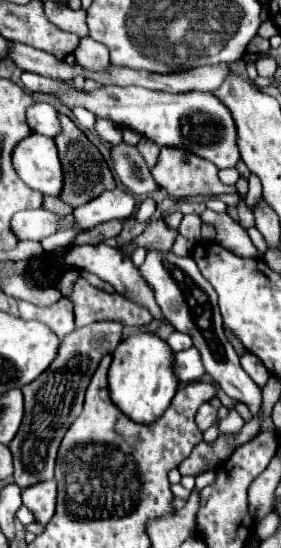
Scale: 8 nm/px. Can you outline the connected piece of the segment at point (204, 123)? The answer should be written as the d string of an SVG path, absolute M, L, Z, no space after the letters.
M32 72L22 74L22 84L28 90L56 94L62 104L68 108L84 106L100 118L108 118L120 128L132 128L140 132L144 138L154 140L158 146L176 146L190 150L192 154L214 162L218 168L236 166L240 160L238 146L236 146L236 126L228 112L228 108L214 98L212 92L188 92L188 94L170 94L158 90L146 90L140 86L100 86L94 92L78 92L70 88L62 80L44 78Z

